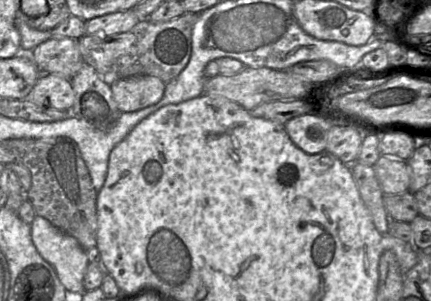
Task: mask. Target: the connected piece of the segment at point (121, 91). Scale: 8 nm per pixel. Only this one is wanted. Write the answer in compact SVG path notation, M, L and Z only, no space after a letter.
M149 75L133 76L110 85L114 101L121 112L135 112L154 105L164 95L166 83Z

